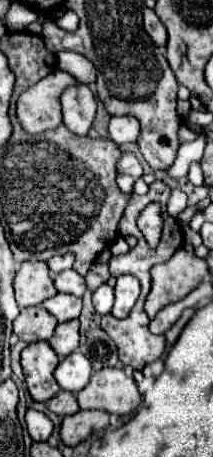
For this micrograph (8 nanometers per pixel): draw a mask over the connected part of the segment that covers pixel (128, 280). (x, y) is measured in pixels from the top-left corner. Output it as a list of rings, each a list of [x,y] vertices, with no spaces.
[[[124,274],[116,282],[116,302],[112,308],[112,316],[124,318],[132,310],[140,296],[140,282],[132,274]]]

